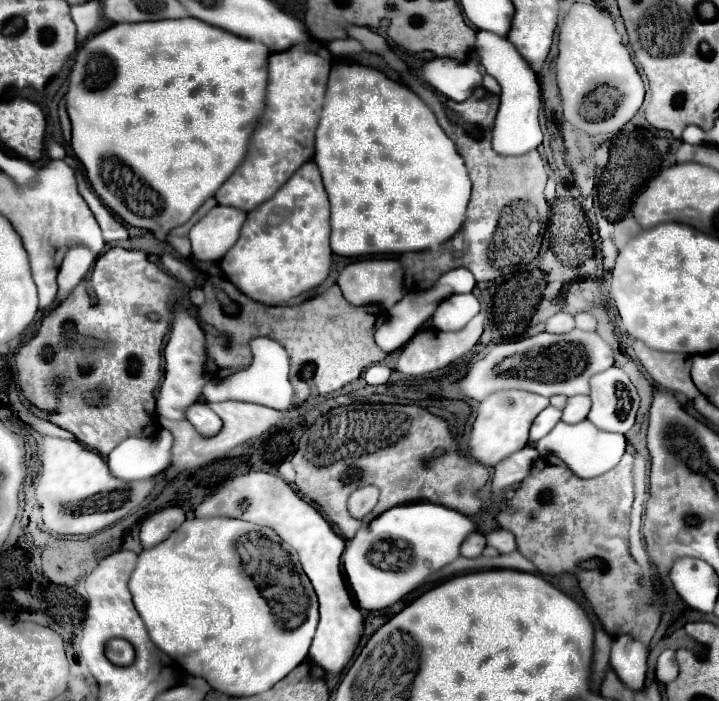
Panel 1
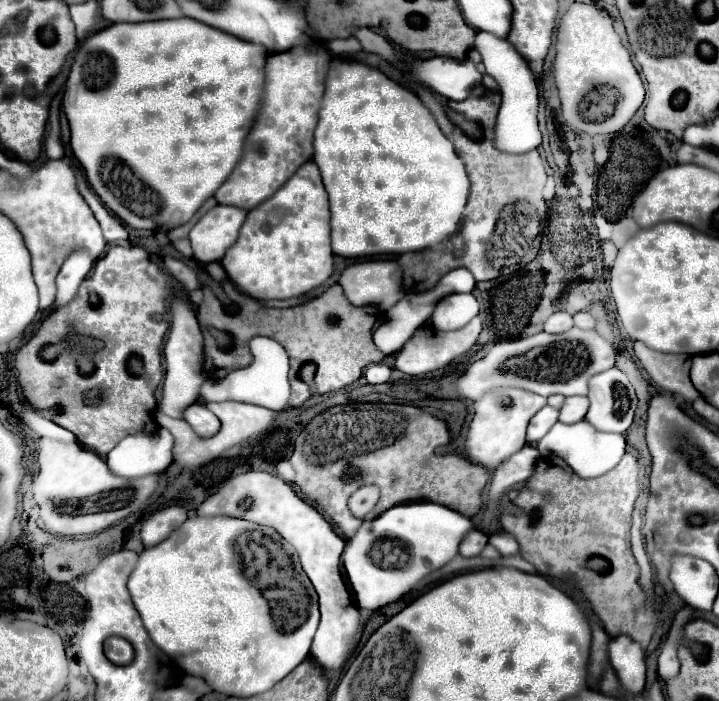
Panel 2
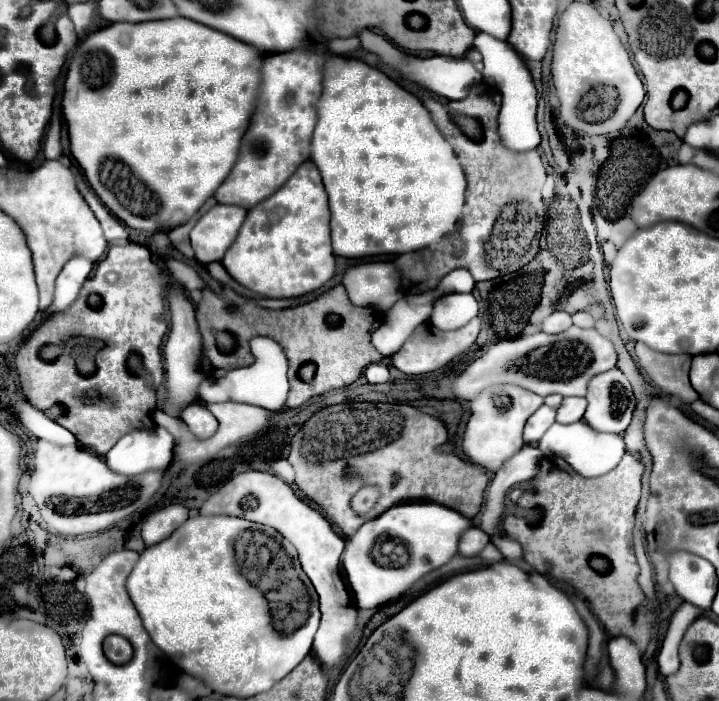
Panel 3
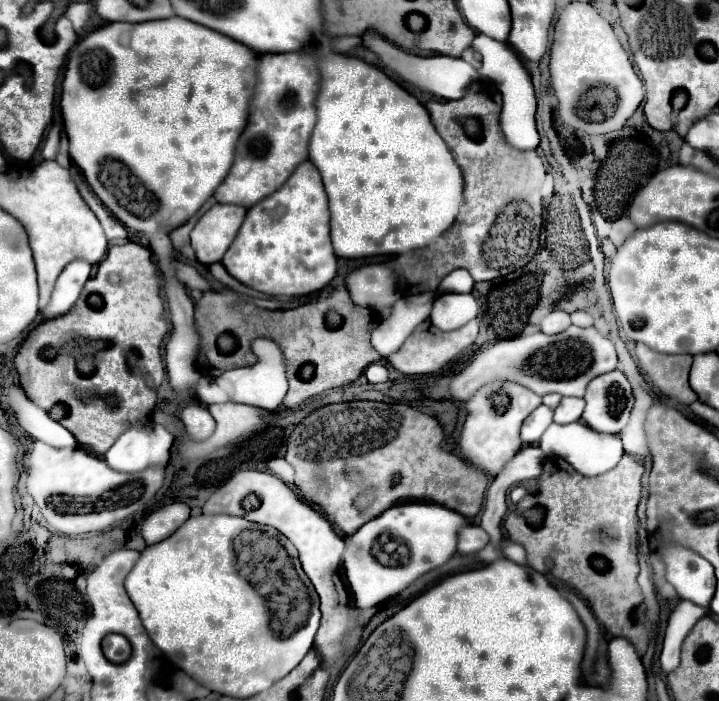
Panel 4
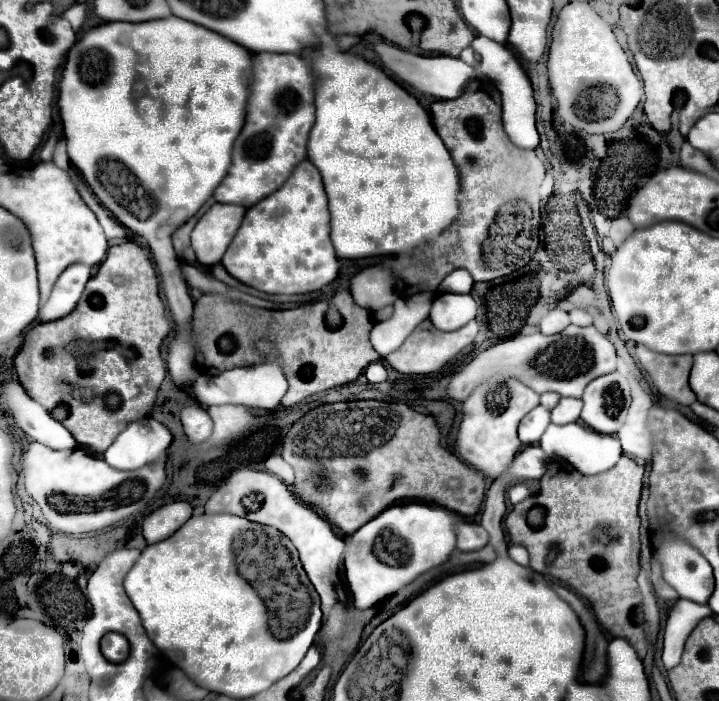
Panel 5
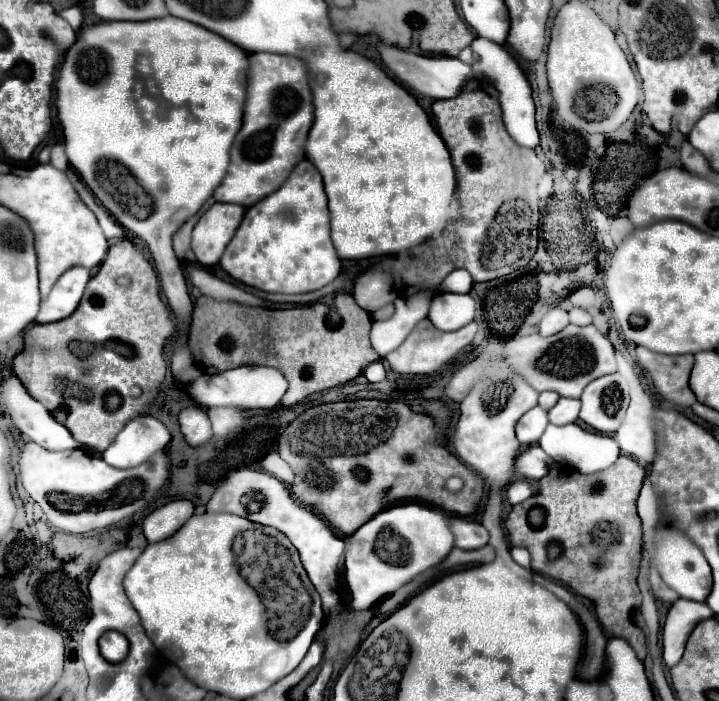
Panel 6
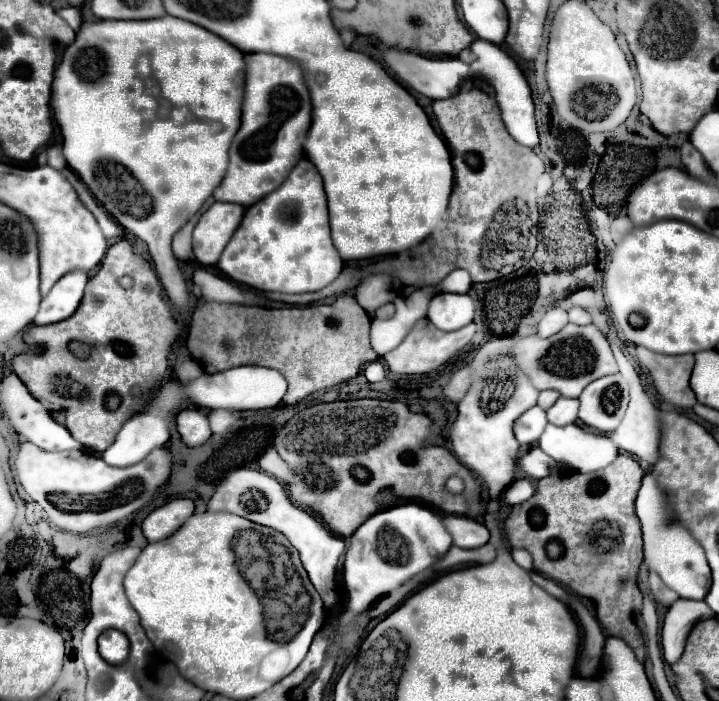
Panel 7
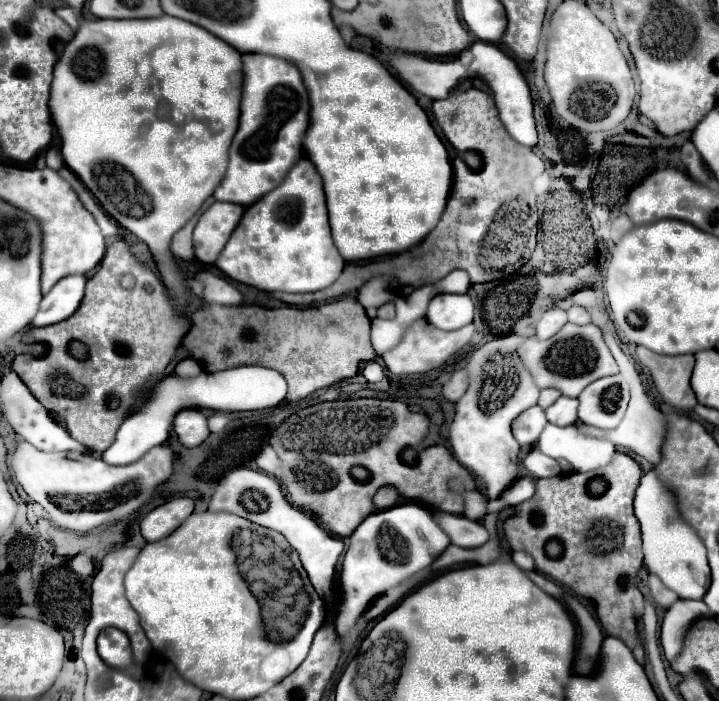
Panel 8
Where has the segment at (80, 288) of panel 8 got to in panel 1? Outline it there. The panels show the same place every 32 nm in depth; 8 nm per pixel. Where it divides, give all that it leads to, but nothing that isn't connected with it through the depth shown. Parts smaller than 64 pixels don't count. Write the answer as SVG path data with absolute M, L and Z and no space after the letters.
M70 246L58 272L58 292L62 296L70 294L72 288L84 278L94 260L96 256L86 246Z

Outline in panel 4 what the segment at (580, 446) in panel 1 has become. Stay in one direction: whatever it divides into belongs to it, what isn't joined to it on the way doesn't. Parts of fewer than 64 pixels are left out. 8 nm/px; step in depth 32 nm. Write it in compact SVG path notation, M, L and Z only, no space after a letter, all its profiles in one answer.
M552 424L544 436L540 438L540 444L544 454L548 456L560 456L564 458L576 472L580 472L582 476L600 476L608 470L612 470L620 458L624 456L624 448L622 448L622 440L616 434L600 434L592 428L588 428L586 424Z

